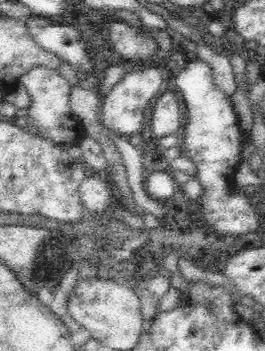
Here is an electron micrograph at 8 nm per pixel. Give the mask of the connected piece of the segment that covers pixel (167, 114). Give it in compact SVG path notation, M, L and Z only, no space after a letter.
M167 89L160 95L159 101L153 107L151 115L151 129L155 139L165 137L166 135L180 133L183 125L183 115L179 109L179 101L175 97L175 91Z

